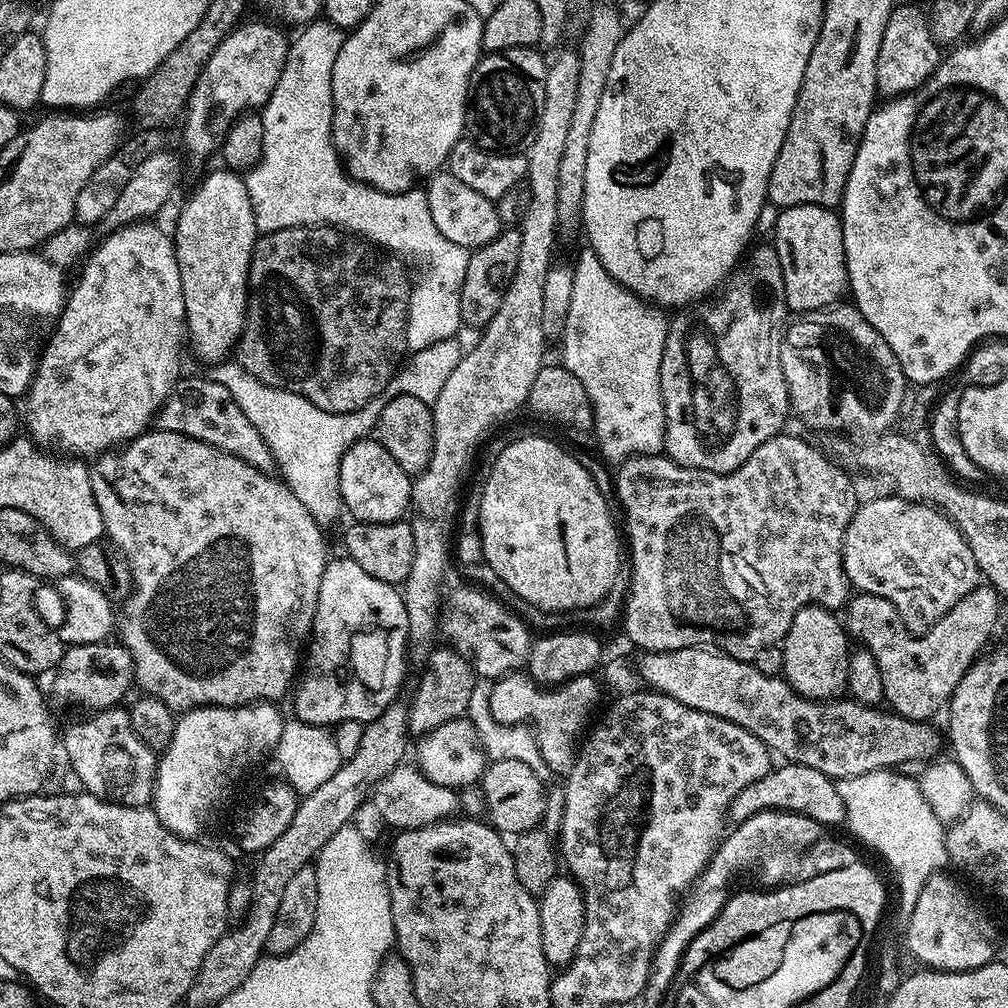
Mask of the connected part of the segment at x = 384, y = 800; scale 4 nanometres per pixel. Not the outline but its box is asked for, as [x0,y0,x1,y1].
[370,762,460,830]

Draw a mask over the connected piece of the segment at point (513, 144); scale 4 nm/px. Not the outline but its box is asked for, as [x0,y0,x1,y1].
[464,47,549,154]

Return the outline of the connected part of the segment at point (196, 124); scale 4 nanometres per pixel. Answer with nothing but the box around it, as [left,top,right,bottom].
[182,19,290,156]

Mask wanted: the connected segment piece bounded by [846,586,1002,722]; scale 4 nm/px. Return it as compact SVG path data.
M978 586L927 632L913 634L905 628L900 612L890 601L872 592L860 592L853 595L846 605L846 631L853 641L868 648L870 654L878 658L887 707L907 720L928 722L940 707L941 711L951 701L958 682L985 651L983 648L987 646L1000 616L1000 603L1002 597L995 588Z

